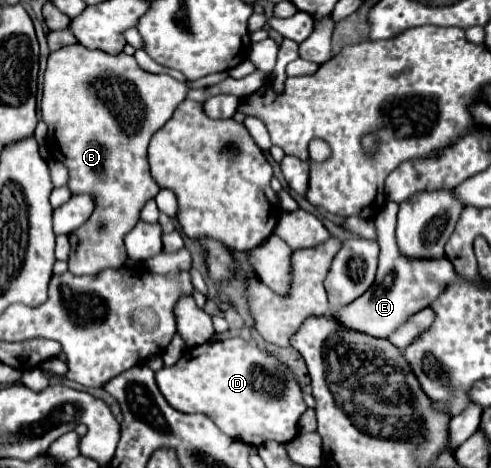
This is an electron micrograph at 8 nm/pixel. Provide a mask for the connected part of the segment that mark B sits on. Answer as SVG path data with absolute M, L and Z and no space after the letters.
M79 43L49 55L41 99L41 117L49 127L47 147L53 159L67 167L71 193L89 193L97 201L95 215L69 235L69 271L73 275L123 267L127 259L124 237L139 221L141 207L161 189L149 173L149 139L169 121L175 107L187 97L187 89L209 87L225 77L223 71L195 83L181 83L169 75L143 71L131 55L107 55Z

